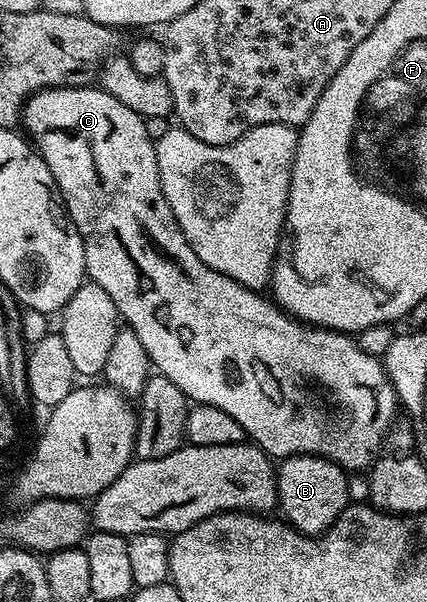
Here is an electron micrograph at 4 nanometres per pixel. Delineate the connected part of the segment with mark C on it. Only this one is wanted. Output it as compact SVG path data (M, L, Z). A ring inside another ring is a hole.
M92 85L49 86L45 90L37 90L34 94L30 94L25 102L24 126L28 141L47 164L57 189L61 192L65 208L69 211L69 219L73 221L75 228L81 234L85 245L85 272L88 281L99 284L103 292L111 296L124 325L133 330L135 336L139 336L140 342L143 343L143 348L147 348L147 356L156 373L162 374L167 380L171 380L171 384L179 387L190 403L223 408L227 416L235 416L235 420L239 420L239 424L245 429L246 435L274 459L291 458L294 454L317 454L321 458L331 460L346 472L354 472L353 470L365 472L372 467L382 453L381 445L384 442L386 445L390 437L391 427L395 422L393 417L396 416L397 410L399 412L397 393L393 391L389 377L385 375L382 359L367 356L367 352L359 348L356 337L340 334L337 330L323 330L319 326L297 321L264 293L248 290L243 284L231 280L231 276L223 276L215 272L215 268L203 264L203 260L195 256L191 244L185 239L175 220L169 201L165 198L157 167L157 147L153 138L147 136L144 118L131 112L127 104L115 100L115 96L111 96L106 90L94 88Z

